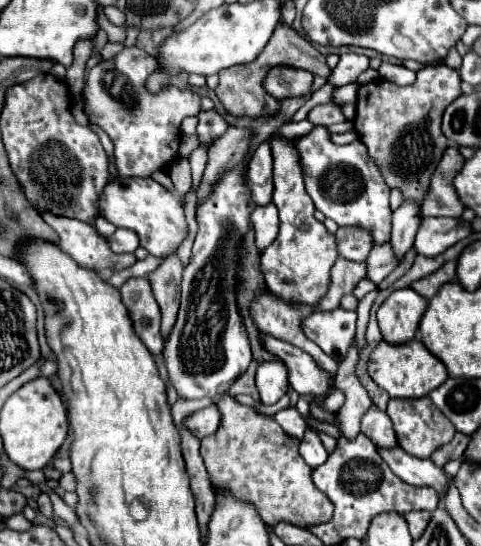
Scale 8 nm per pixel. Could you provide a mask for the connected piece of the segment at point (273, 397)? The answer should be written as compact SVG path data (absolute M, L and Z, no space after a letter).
M277 359L261 363L257 369L255 385L259 391L261 403L263 405L275 405L287 393L287 387L289 387L285 365L279 363Z

